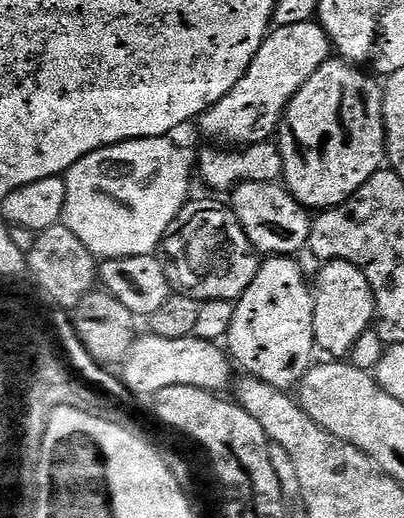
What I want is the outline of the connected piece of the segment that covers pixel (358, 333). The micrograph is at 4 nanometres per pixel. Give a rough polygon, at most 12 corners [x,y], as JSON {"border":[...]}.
{"border":[[329,259],[314,276],[314,338],[348,358],[373,327],[366,274]]}

